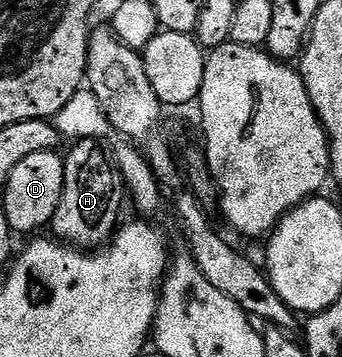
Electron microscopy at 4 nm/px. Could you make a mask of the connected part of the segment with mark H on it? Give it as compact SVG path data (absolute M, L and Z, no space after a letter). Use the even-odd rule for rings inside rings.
M81 139L65 157L65 178L63 179L63 195L59 199L59 207L55 211L51 222L52 236L56 240L82 251L97 251L108 246L113 239L113 234L119 228L121 217L121 204L127 201L127 186L125 178L112 152L104 149L102 142L97 139Z

